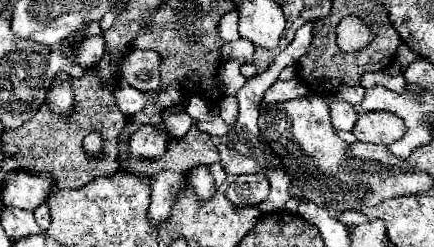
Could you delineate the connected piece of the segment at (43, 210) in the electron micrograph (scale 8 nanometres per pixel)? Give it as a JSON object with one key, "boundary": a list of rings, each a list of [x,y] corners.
{"boundary":[[[48,204],[38,206],[34,210],[34,216],[36,216],[36,222],[40,224],[40,228],[42,230],[48,230],[48,226],[50,226],[50,208],[48,208]]]}

